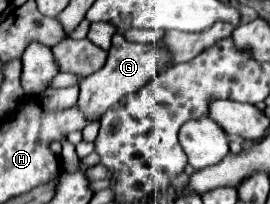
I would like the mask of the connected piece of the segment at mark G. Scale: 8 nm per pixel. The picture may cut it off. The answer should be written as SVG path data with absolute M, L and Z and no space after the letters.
M116 34L112 38L112 48L108 50L106 64L98 72L94 72L92 76L88 76L80 82L80 96L78 96L76 108L84 114L84 118L88 122L98 122L110 106L114 106L126 94L138 92L154 76L158 76L162 70L166 70L168 64L170 64L170 52L166 50L166 46L162 42L134 44L134 42L128 42L122 34Z

